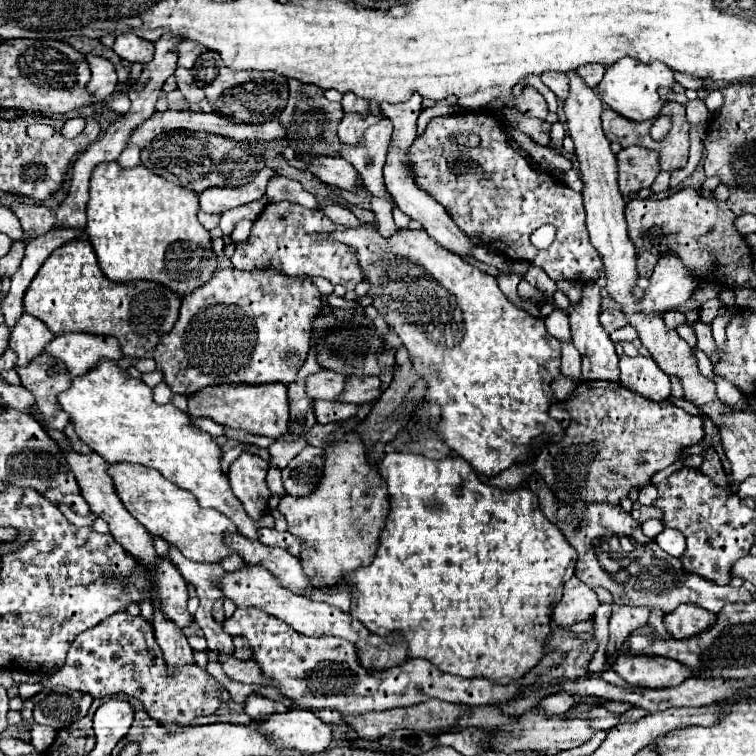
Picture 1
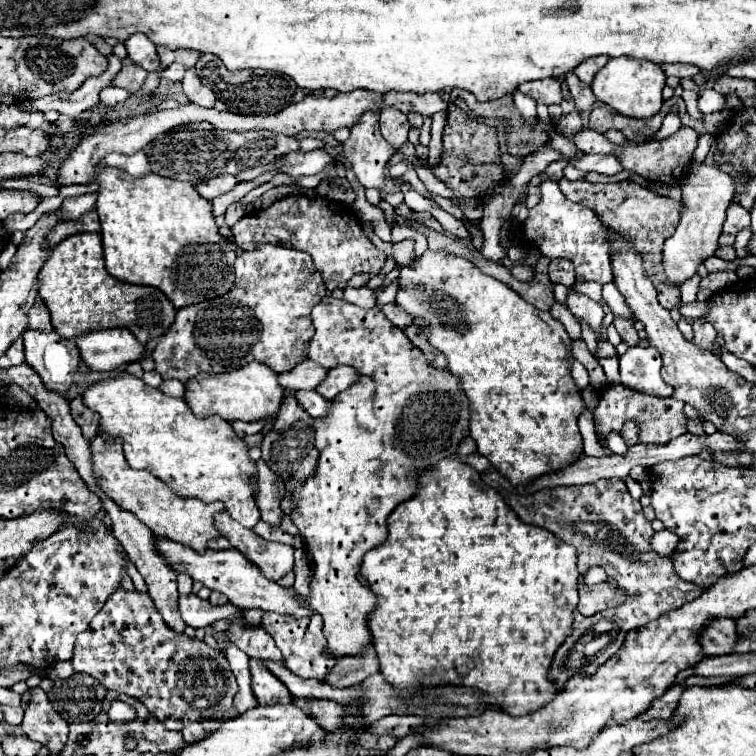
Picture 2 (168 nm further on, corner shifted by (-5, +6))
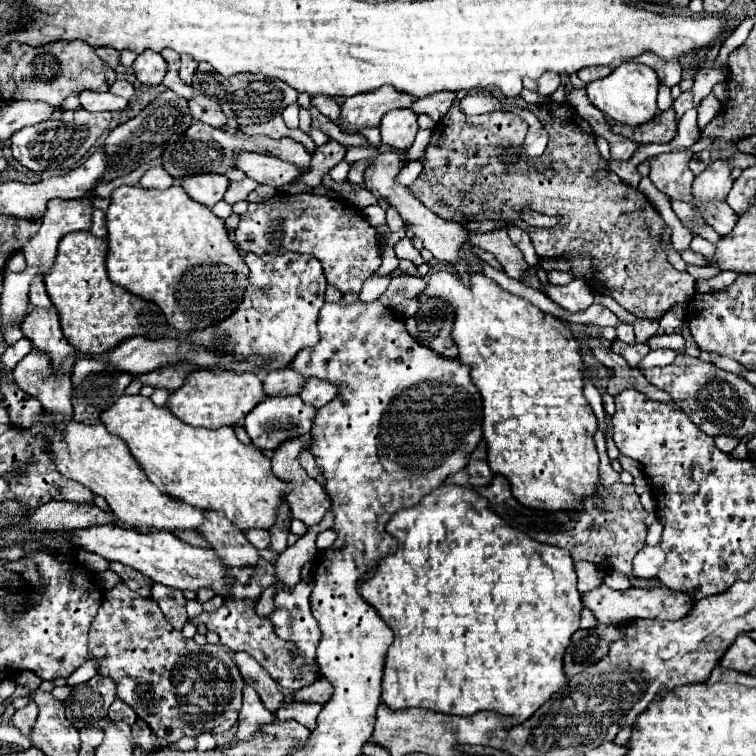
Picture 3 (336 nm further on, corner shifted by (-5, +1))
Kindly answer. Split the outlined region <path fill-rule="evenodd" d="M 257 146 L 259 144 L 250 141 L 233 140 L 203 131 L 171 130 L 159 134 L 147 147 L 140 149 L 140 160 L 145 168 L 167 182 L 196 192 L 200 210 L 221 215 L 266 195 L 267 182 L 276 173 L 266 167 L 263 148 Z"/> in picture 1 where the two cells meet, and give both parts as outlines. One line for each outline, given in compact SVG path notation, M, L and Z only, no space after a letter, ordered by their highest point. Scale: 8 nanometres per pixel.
M171 130L156 136L147 147L140 149L145 168L167 182L200 194L209 187L238 187L255 179L266 168L263 148L250 141L208 134L203 131Z
M263 168L255 179L238 187L209 187L200 192L200 210L210 214L223 214L223 212L254 202L266 195L268 180L276 175L272 168Z

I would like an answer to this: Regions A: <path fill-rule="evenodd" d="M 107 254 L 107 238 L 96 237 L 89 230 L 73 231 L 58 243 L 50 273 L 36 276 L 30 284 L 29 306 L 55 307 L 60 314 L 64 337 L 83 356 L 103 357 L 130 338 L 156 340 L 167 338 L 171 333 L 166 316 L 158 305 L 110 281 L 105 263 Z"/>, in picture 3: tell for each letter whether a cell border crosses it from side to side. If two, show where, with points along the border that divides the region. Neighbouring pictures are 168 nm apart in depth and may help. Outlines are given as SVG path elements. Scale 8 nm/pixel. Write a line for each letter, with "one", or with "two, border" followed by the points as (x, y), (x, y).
A: two, border (44, 276), (44, 286), (53, 306)

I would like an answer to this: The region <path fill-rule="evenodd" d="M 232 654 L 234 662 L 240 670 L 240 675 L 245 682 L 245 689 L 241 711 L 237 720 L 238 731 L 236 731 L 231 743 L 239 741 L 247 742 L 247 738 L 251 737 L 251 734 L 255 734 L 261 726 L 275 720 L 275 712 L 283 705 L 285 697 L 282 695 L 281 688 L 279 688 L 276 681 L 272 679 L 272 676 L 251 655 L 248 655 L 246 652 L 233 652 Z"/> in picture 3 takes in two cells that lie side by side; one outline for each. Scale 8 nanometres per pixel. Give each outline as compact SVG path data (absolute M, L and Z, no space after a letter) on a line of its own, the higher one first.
M233 652L232 654L245 684L254 688L266 708L275 713L285 699L276 681L248 653Z
M245 684L243 703L237 720L238 731L236 731L231 743L247 742L247 738L251 737L251 734L255 734L261 726L267 725L274 720L275 713L266 708L254 688Z

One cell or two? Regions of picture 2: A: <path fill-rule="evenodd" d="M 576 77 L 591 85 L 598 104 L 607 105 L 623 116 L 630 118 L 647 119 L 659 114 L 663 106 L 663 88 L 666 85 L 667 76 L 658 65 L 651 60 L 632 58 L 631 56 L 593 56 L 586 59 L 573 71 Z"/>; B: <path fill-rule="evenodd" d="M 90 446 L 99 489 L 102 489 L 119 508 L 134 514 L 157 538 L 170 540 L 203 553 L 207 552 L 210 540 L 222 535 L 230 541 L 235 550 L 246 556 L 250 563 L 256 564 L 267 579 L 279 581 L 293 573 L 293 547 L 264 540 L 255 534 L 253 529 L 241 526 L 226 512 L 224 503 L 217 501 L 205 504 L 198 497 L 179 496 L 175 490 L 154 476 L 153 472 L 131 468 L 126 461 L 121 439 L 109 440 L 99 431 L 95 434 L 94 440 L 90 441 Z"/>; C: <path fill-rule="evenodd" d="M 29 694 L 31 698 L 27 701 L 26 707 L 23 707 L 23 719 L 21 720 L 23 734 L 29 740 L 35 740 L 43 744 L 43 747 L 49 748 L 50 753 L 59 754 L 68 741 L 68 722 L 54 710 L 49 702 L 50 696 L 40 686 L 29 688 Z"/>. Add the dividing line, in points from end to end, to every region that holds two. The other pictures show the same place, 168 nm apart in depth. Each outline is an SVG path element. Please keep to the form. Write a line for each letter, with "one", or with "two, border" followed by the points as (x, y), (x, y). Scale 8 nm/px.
A: two, border (609, 58), (596, 73), (591, 84)
B: two, border (225, 511), (221, 511), (214, 518), (213, 522), (215, 528), (221, 534)
C: one

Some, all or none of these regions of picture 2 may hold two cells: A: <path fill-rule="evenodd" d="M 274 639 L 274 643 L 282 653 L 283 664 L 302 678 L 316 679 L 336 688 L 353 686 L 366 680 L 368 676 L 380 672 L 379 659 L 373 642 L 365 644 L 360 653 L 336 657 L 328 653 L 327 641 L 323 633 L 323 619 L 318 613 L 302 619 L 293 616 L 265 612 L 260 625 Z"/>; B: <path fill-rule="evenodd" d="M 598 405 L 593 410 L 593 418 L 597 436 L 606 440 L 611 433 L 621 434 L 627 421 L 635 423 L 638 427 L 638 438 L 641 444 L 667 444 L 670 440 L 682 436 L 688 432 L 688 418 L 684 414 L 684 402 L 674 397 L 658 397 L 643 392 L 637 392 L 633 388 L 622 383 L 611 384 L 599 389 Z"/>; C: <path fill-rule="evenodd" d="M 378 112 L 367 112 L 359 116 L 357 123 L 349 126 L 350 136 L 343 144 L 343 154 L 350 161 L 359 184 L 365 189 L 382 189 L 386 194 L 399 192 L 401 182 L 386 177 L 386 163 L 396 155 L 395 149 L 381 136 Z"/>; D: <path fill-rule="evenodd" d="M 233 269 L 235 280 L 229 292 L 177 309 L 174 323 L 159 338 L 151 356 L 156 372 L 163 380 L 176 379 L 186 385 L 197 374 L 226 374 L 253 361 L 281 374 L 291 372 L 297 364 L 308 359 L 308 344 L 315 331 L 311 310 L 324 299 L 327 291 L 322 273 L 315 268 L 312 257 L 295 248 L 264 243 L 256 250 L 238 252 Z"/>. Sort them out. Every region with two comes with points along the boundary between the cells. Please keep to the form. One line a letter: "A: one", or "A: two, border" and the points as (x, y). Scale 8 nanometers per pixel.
A: two, border (341, 657), (333, 665), (324, 678), (325, 680)
B: one
C: one
D: one

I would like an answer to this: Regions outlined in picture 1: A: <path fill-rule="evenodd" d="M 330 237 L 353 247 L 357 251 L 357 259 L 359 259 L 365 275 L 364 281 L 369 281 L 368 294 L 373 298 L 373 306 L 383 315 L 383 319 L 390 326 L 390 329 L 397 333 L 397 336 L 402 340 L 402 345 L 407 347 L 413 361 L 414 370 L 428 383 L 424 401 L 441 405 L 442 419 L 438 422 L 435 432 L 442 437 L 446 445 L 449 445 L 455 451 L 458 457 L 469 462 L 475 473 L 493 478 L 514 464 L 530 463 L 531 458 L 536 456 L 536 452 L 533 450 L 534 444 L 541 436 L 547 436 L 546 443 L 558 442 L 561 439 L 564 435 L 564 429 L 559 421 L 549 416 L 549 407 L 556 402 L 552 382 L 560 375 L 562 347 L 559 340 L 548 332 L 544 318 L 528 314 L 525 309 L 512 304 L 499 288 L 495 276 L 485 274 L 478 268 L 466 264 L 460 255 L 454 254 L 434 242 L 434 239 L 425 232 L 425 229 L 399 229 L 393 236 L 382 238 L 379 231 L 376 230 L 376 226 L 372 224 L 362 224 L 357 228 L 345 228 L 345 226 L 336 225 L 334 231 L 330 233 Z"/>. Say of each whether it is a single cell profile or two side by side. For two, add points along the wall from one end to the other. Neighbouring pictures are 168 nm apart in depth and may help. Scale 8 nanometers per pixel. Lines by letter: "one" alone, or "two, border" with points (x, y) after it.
A: one

